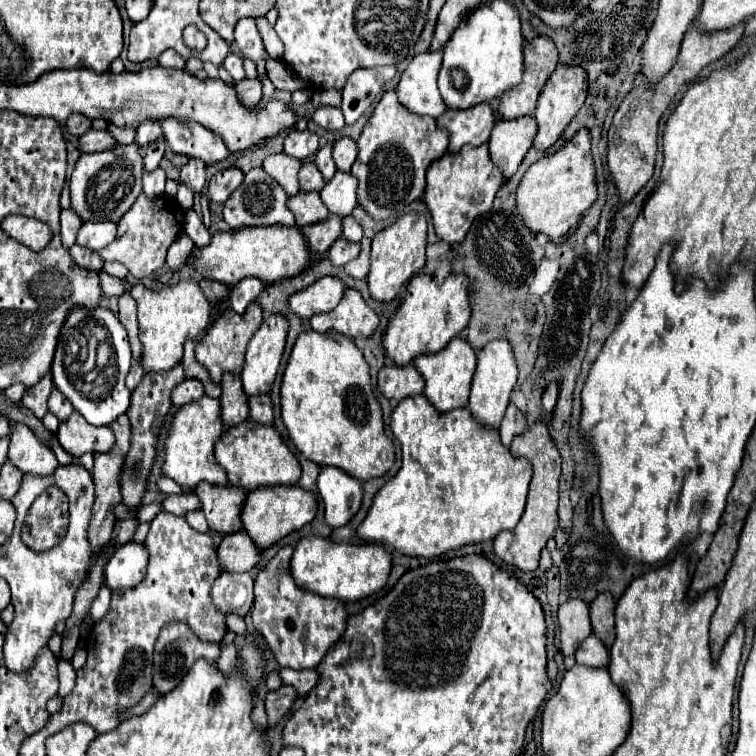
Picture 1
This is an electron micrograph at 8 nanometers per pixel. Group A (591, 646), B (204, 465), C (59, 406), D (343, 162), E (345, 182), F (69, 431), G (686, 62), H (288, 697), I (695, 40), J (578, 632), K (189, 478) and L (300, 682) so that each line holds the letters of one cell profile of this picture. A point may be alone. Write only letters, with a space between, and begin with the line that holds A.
A
B K
C
D
E
F
G I
H
J
L

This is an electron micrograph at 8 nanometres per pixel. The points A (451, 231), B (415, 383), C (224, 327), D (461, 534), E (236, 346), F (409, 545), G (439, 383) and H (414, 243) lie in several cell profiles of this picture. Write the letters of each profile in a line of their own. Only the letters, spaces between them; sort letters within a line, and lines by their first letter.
A
B
C E
D F
G
H

